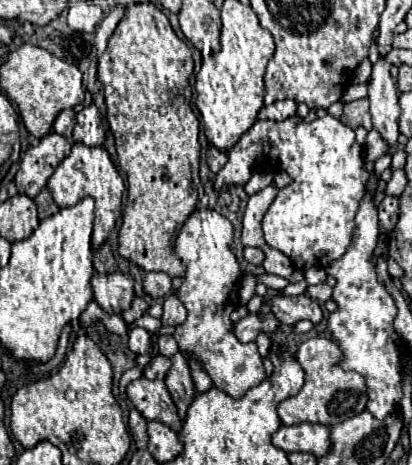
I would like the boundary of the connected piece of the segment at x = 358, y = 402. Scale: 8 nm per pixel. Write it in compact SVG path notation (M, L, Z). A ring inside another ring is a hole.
M317 336L303 342L295 354L297 362L305 370L305 384L299 394L287 398L277 406L279 418L283 424L293 426L299 422L317 422L325 426L335 426L337 422L349 420L355 414L361 414L367 406L369 392L365 380L357 372L347 372L339 364L343 360L343 352L335 340Z

